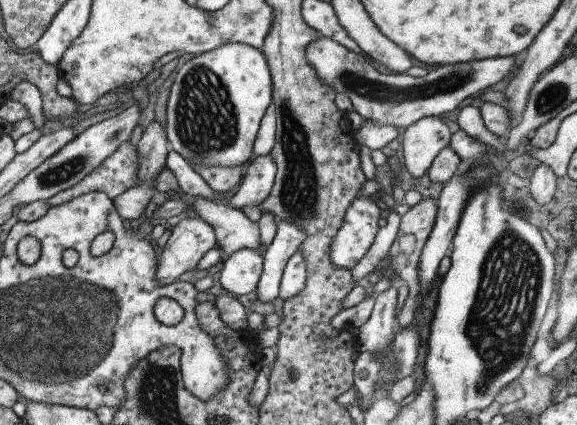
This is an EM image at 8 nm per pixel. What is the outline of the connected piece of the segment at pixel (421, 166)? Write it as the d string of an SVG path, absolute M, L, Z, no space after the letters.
M423 117L409 125L403 134L403 164L413 178L428 172L442 148L449 146L449 127L441 117Z

